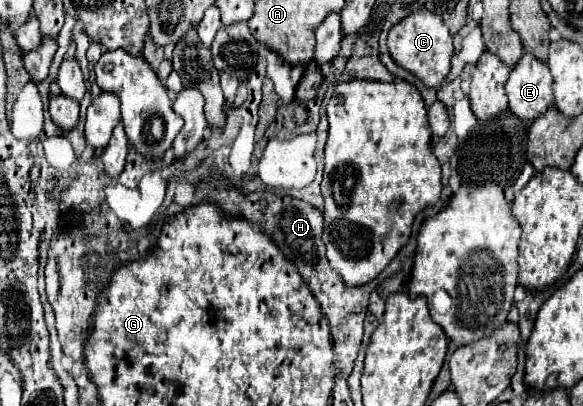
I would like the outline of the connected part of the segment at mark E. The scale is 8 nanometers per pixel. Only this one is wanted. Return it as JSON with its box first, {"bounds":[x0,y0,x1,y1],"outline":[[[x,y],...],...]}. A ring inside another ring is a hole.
{"bounds":[505,53,553,121],"outline":[[[531,53],[521,57],[521,63],[511,71],[505,93],[509,109],[523,121],[533,121],[553,103],[553,83],[547,65],[539,63]]]}

